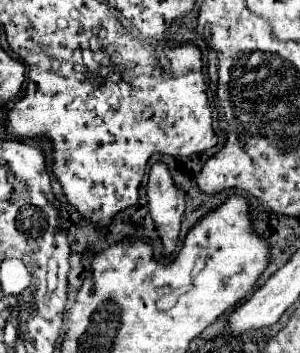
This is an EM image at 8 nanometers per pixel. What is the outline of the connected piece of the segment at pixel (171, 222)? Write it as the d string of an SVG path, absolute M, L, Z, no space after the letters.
M154 164L148 186L148 212L156 224L160 240L164 244L164 256L170 256L176 248L180 222L184 214L184 196L172 182L172 176L164 164Z

